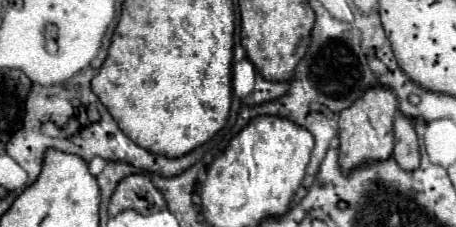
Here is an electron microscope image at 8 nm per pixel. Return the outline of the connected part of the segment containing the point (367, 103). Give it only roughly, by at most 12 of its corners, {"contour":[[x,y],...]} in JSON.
{"contour":[[370,87],[340,113],[344,173],[388,159],[398,99]]}

